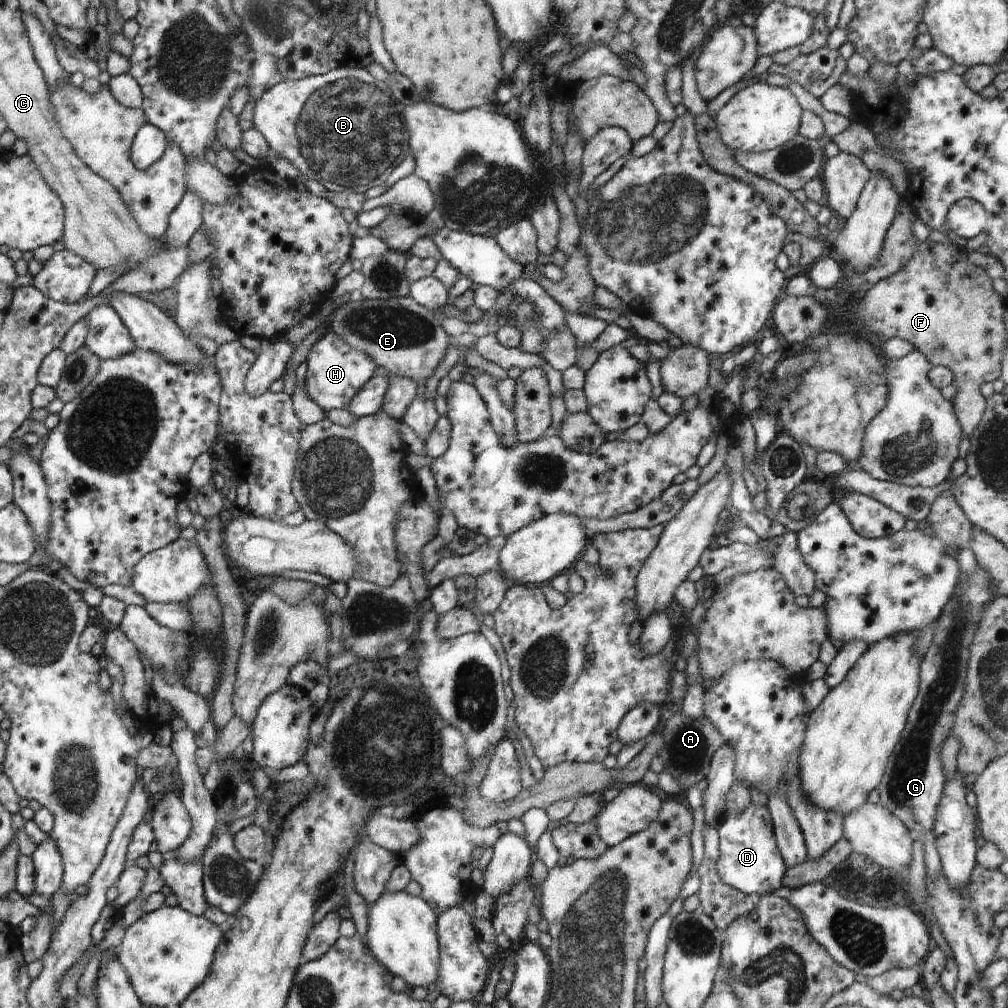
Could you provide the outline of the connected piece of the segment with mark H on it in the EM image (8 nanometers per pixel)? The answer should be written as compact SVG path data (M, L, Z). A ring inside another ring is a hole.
M331 329L312 345L305 361L305 390L325 411L331 408L346 409L356 393L374 376L376 370L375 360L370 355L355 349Z

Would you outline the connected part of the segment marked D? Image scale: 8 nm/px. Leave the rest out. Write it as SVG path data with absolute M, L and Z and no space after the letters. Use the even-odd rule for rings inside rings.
M751 802L746 810L724 819L716 829L719 834L717 873L720 880L755 898L776 894L775 890L783 886L787 866L778 848L773 820L767 807Z

